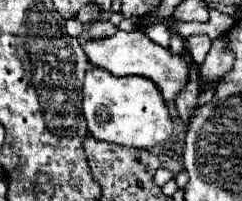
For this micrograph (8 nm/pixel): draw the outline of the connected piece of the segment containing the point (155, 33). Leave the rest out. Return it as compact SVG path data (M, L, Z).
M156 24L142 30L155 43L168 48L170 46L170 32L164 24Z

